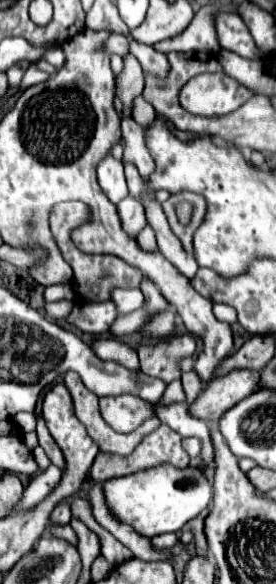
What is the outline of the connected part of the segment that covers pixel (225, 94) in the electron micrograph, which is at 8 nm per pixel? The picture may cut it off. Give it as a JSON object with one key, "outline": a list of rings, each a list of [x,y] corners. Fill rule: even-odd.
{"outline":[[[225,73],[197,75],[179,95],[181,105],[195,115],[227,115],[239,109],[253,93]]]}

